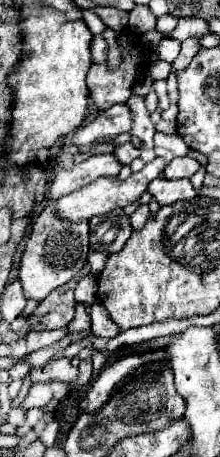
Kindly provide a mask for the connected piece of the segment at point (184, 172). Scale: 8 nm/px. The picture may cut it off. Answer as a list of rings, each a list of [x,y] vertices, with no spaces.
[[[189,156],[173,158],[173,160],[167,164],[163,176],[165,176],[165,178],[191,178],[191,174],[195,174],[197,168],[199,168],[199,162],[193,160],[193,158],[189,158]]]

